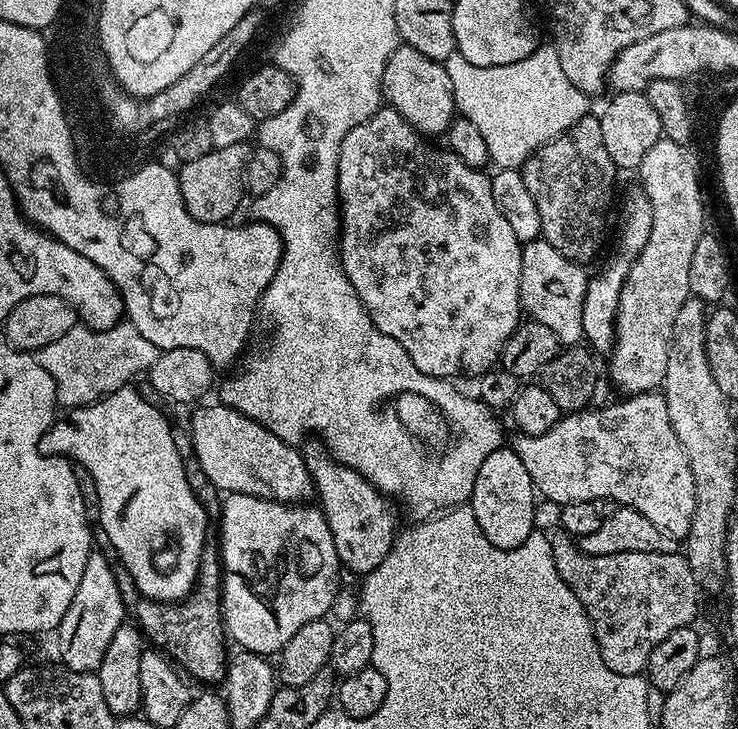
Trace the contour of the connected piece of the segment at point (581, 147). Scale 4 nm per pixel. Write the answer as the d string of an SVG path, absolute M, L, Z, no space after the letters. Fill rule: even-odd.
M585 114L567 132L547 140L522 165L526 190L530 190L542 218L542 239L567 260L577 262L599 254L608 236L608 215L616 196L618 169L610 150L606 150L600 116L592 115Z

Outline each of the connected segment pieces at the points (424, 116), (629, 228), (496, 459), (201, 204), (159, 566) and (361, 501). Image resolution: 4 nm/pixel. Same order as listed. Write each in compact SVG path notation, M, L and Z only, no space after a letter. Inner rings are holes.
M397 46L392 51L384 67L380 86L383 99L425 137L433 138L439 132L440 135L447 133L457 115L456 94L447 67L439 60L426 58L426 54L413 48Z
M636 186L633 192L624 196L624 229L620 232L620 241L616 244L616 253L608 260L608 265L597 276L593 275L588 282L588 290L584 299L582 326L584 340L593 353L611 353L612 341L616 339L616 311L618 298L622 294L622 286L630 274L632 264L638 254L646 246L646 238L650 238L650 230L654 226L654 206L650 206L650 198L643 187Z
M501 446L488 455L482 466L482 492L483 488L483 515L486 517L488 539L502 542L505 548L516 548L526 542L526 538L530 538L536 528L534 510L538 503L538 493L526 466L522 466L522 458L518 458L518 454L511 447Z
M241 142L225 148L213 147L211 152L193 160L185 160L179 165L182 202L188 213L198 222L223 224L231 221L231 216L239 210L240 199L246 196L244 171L250 155L250 148L246 145L247 143Z
M132 386L119 388L117 392L103 396L102 399L95 400L93 404L87 404L85 408L73 408L65 416L68 416L65 420L57 419L49 428L42 441L43 451L53 456L65 457L69 461L75 462L81 469L84 467L92 475L92 484L96 487L96 504L100 507L100 528L104 531L105 538L112 543L113 550L120 555L125 570L132 575L132 580L136 583L137 590L140 591L139 595L145 600L157 602L179 602L184 597L191 595L192 585L195 584L196 575L200 569L206 533L209 531L209 529L207 530L208 516L204 513L204 508L200 505L200 500L196 497L191 482L188 481L188 472L184 469L184 460L180 457L180 448L176 445L176 436L172 433L167 418L142 393L135 392Z
M327 454L321 456L304 456L306 466L312 475L312 482L316 486L318 507L324 513L326 522L330 526L330 534L334 538L334 550L338 550L338 558L345 569L359 574L367 574L378 567L392 551L392 545L398 535L396 528L396 516L392 513L389 497L381 489L376 488L362 474L344 464L339 464Z

